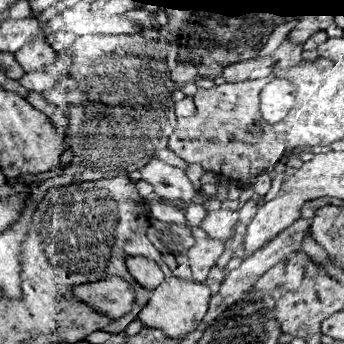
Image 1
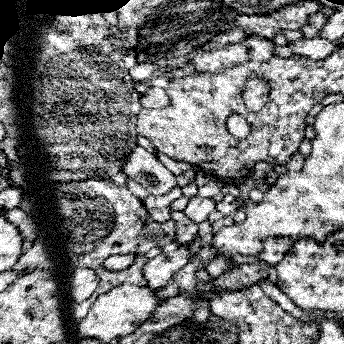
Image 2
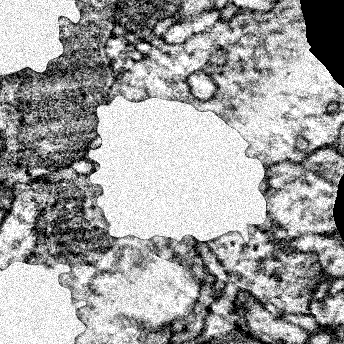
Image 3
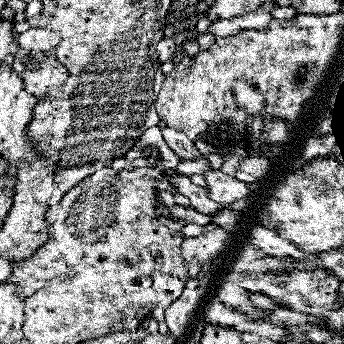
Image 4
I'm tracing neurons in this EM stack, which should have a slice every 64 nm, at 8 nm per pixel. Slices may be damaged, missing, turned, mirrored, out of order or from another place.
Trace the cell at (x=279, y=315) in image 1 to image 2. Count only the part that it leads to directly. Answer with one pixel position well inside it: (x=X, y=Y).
(x=268, y=335)

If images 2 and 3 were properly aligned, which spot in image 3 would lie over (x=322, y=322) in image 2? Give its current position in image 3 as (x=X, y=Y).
(x=320, y=246)

